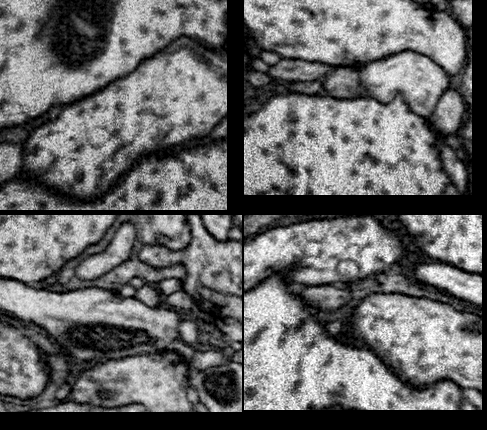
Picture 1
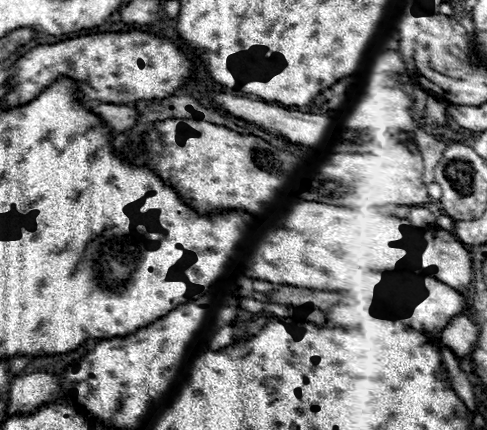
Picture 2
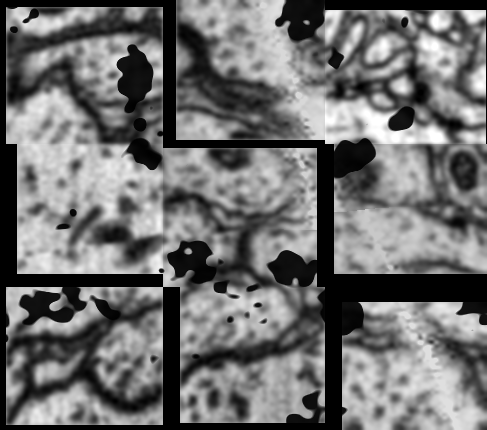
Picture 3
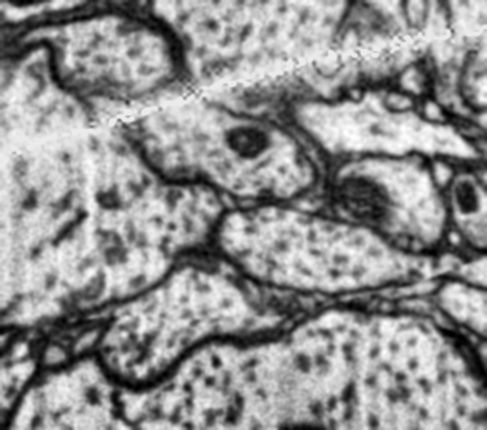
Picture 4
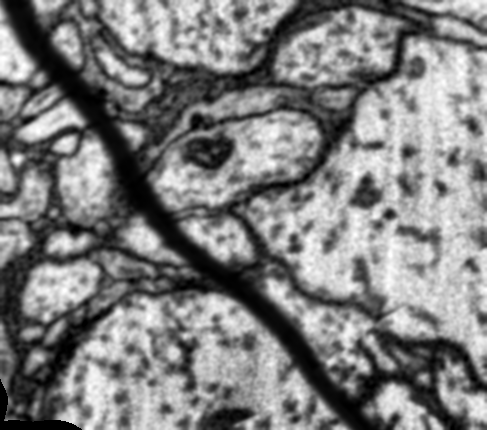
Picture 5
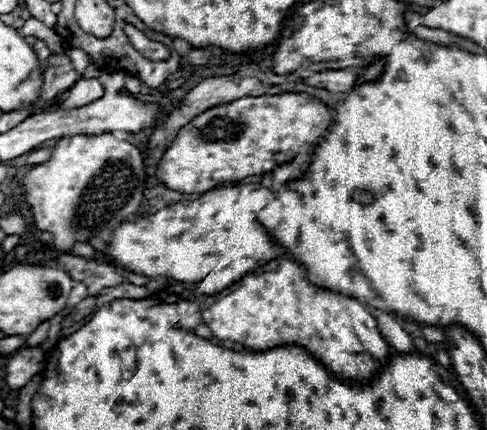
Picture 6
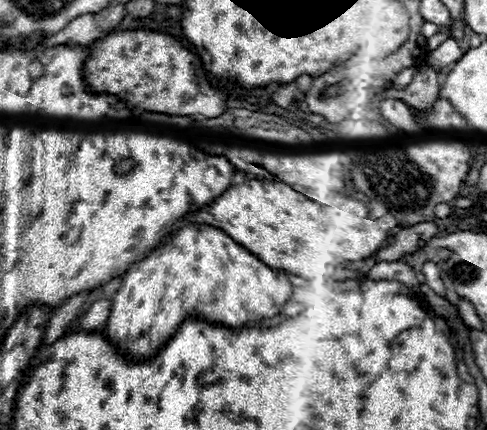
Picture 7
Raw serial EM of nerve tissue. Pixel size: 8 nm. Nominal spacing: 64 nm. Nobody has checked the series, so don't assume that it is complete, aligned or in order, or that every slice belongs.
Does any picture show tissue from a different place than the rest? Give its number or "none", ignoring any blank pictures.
none

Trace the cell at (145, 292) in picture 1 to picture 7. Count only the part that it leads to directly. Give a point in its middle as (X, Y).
(397, 112)

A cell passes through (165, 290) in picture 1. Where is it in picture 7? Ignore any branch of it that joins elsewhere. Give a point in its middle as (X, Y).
(403, 79)

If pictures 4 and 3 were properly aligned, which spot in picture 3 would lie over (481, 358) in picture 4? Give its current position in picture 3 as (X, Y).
(479, 369)

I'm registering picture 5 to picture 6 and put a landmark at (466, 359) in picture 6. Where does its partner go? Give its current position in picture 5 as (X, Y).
(444, 371)

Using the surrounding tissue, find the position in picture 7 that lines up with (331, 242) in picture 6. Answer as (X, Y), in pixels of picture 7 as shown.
(156, 212)

